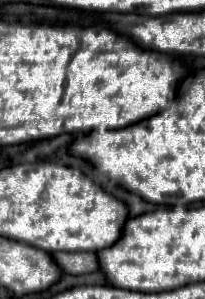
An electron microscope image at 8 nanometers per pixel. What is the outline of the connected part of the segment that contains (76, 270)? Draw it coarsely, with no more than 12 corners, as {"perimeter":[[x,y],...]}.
{"perimeter":[[59,251],[51,257],[63,273],[97,271],[91,251]]}

